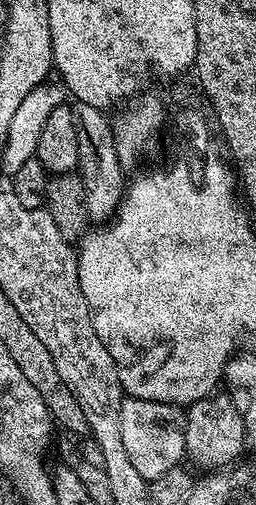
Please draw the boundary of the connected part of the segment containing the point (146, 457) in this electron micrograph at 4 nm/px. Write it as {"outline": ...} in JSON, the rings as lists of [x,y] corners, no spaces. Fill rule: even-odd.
{"outline":[[[135,396],[124,397],[121,406],[121,440],[134,469],[148,482],[163,477],[183,460],[186,417],[178,405],[155,403]]]}

